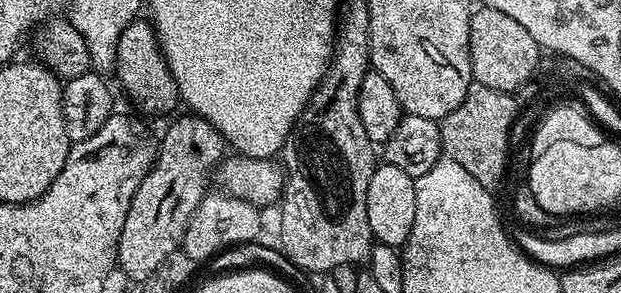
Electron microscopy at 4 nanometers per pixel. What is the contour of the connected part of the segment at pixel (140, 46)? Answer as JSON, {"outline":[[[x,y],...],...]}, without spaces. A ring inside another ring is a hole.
{"outline":[[[135,19],[124,28],[116,48],[114,69],[126,94],[142,109],[139,109],[142,113],[163,114],[180,103],[178,84],[167,66],[157,33],[148,19]]]}

